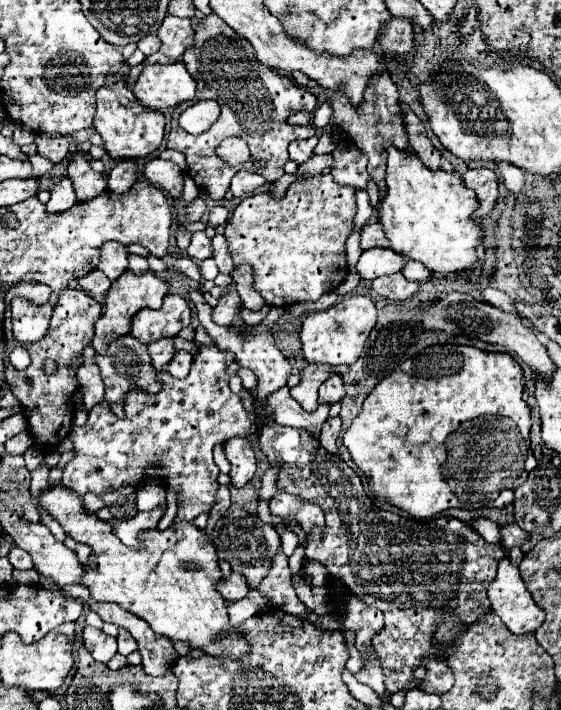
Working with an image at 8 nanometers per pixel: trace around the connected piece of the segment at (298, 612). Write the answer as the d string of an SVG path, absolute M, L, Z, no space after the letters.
M282 548L272 558L272 568L268 570L268 576L264 576L264 580L260 580L256 590L260 594L264 594L274 606L278 606L280 610L284 610L292 616L302 618L306 614L306 606L298 600L298 596L294 592L292 574L288 568L288 556L282 552Z

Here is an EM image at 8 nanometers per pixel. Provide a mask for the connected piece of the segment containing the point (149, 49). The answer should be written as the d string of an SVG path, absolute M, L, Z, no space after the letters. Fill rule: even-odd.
M146 36L146 38L142 38L140 42L138 42L138 48L146 54L146 56L150 56L150 54L154 54L154 52L158 52L158 48L160 48L160 40L158 40L158 36Z

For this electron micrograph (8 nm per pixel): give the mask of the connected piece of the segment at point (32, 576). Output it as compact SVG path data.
M32 568L32 570L14 570L14 582L16 584L38 584L40 574L36 572L36 568Z

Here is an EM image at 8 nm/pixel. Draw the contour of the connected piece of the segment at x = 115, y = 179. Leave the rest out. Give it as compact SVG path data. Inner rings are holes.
M120 160L112 172L108 174L108 188L112 192L118 192L118 194L124 194L130 190L130 186L136 182L136 174L138 174L138 168L134 164L134 160Z

